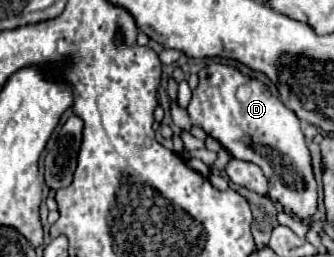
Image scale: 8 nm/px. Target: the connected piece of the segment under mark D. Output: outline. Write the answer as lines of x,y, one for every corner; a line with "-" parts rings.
209,64
199,72
199,86
193,90
193,98
187,106
187,112
191,116
191,124
203,128
209,136
221,142
223,148
229,150
229,154
237,160
253,162
257,164
265,178
269,180
269,196
279,202
283,208
291,210
299,218
309,218
317,210
317,184
311,170
311,156
307,150
305,136
299,128
299,118
293,110
289,110
281,100
277,100
265,84
261,84
255,78
243,76
235,66
229,64

